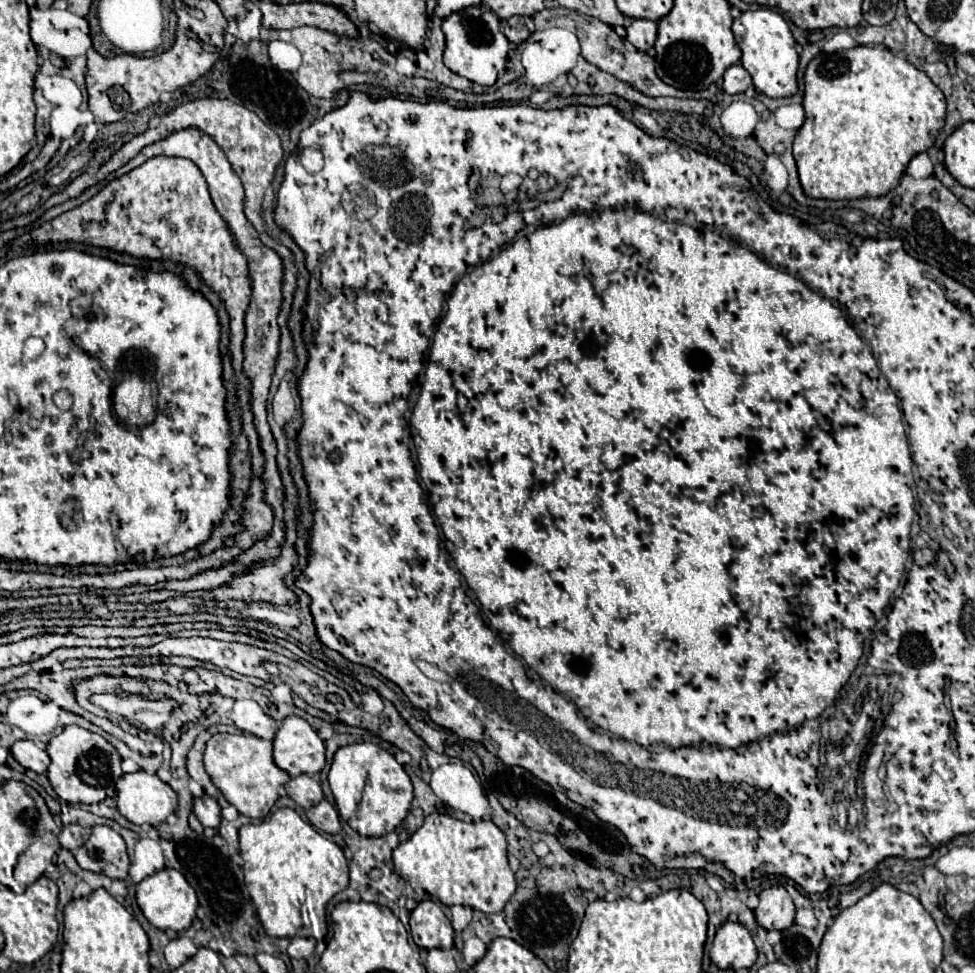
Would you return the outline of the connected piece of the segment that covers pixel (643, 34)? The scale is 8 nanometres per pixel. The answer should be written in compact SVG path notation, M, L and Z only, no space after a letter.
M631 20L631 24L625 26L625 28L627 28L625 38L635 48L639 48L643 52L653 48L655 38L657 38L657 22L653 22L653 20Z

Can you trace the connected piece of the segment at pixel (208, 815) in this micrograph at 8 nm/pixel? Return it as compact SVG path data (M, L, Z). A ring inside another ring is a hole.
M203 794L201 798L195 798L193 812L195 812L195 816L199 818L199 822L203 826L219 828L219 824L221 824L221 808L219 808L217 800L213 800L211 796Z

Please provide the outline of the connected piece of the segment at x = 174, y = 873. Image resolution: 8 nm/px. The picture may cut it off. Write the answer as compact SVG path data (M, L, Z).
M163 868L161 872L155 872L153 876L145 878L141 884L137 884L137 904L143 912L143 916L157 928L161 930L175 930L175 932L185 932L197 910L197 894L185 880L185 876L179 870L173 868Z

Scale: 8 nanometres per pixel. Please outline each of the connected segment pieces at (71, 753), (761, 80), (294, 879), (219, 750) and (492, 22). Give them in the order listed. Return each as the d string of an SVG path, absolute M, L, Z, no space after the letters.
M65 726L61 734L53 736L47 744L51 758L47 778L57 796L69 804L99 804L107 798L107 792L115 788L121 778L121 756L103 736L89 732L81 726Z
M759 8L751 12L743 12L733 22L735 40L743 52L741 64L751 74L753 84L759 92L767 94L769 98L787 98L797 94L797 66L799 54L795 50L795 38L785 22L785 18L769 8Z
M281 808L271 818L263 822L247 824L239 830L241 856L245 860L245 884L255 904L257 916L269 936L275 938L316 938L321 940L327 934L326 908L327 902L341 890L349 886L349 864L343 850L313 830L313 826L291 808Z
M215 734L205 748L205 770L229 804L249 818L265 818L279 798L279 788L289 782L289 774L273 760L273 744L253 734Z
M483 4L453 12L451 16L443 18L443 34L445 34L443 62L445 66L475 84L483 84L483 86L495 84L499 72L505 70L507 52L509 52L509 40L499 30L499 24L501 24L499 18Z

